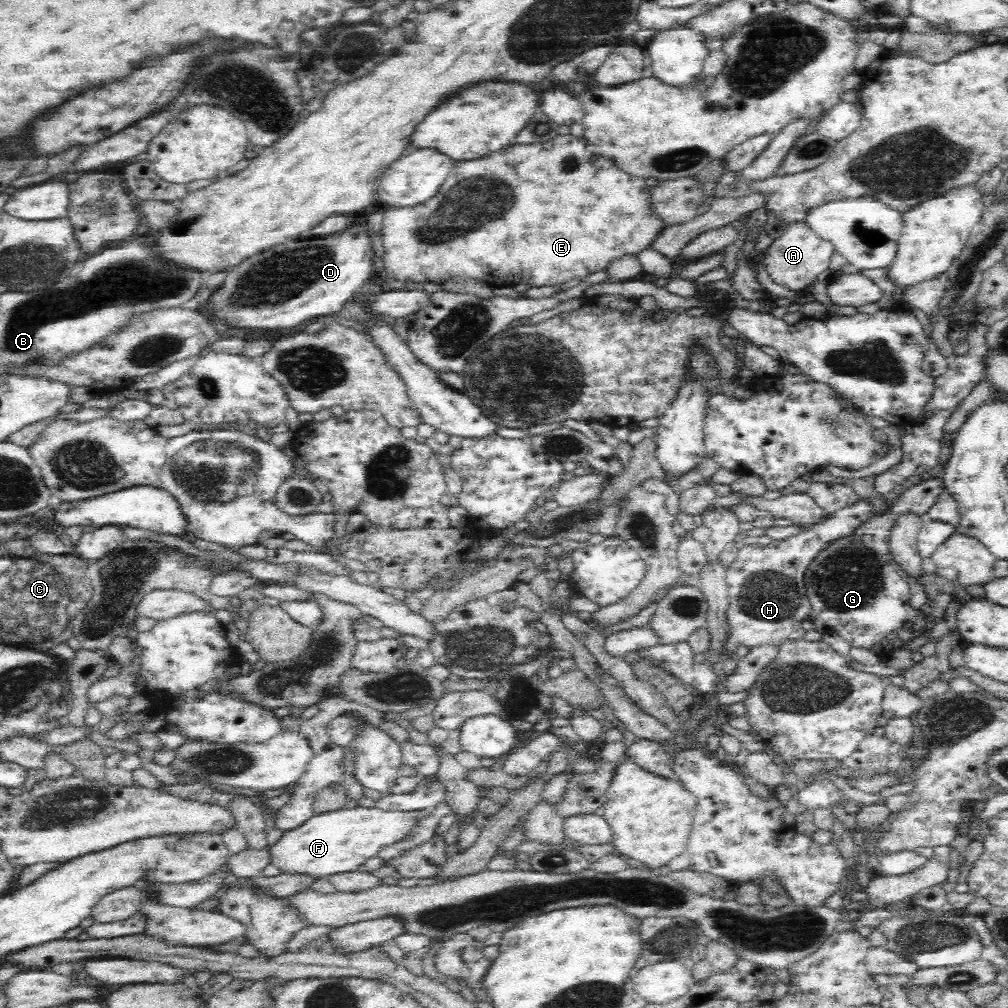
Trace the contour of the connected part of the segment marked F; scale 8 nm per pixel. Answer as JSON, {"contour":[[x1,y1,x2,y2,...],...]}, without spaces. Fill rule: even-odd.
{"contour":[[378,807,341,808,332,812,317,812,316,815,296,830,284,833,272,849,272,862,282,873,332,876,357,871,368,858,377,856,386,846,396,844,398,840,410,838,414,828,432,814,432,809,380,809]]}

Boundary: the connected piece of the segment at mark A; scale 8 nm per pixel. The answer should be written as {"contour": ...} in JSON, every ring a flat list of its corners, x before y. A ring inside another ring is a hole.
{"contour":[[795,223,788,225,785,233,778,239,774,239,774,243,766,252,766,257,759,262,765,266,774,283,793,291,803,291,816,280,819,274,829,270,830,258,834,256,834,252,836,249,832,242,823,240,811,226,806,223]]}

